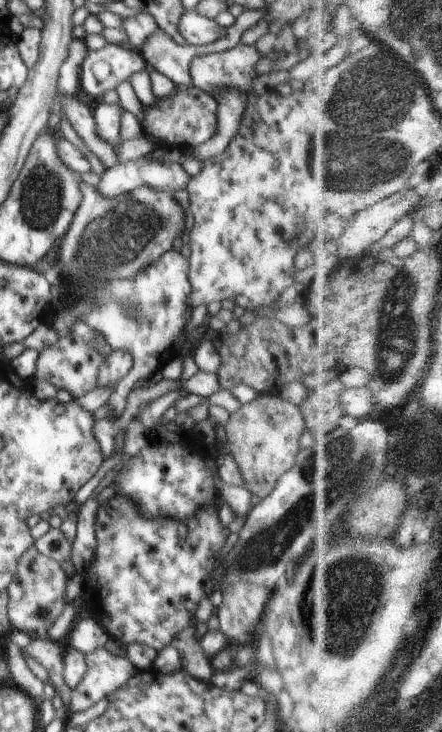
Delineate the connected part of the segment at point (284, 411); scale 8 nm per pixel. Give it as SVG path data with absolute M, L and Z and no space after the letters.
M264 394L248 404L241 404L234 413L230 413L230 420L225 426L225 430L227 446L240 470L245 483L244 488L252 493L252 496L255 495L261 499L271 494L276 482L296 464L296 457L307 440L307 429L302 410L291 402L283 400L280 395L270 396L270 394Z

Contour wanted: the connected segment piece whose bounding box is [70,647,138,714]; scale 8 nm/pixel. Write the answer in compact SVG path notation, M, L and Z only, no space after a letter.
M104 647L86 654L85 664L87 670L84 677L72 689L72 714L94 706L124 686L138 672L127 658L114 656Z

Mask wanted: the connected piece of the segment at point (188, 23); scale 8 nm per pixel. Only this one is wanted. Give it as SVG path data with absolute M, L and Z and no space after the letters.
M195 10L183 13L177 30L188 45L205 45L225 36L225 29L222 29L215 20L209 20Z

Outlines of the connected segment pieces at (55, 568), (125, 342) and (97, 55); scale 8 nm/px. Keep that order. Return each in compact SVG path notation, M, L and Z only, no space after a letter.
M35 545L28 548L18 560L12 583L8 586L7 616L13 630L38 632L50 638L47 631L63 613L66 603L66 572L61 564L43 556Z
M170 249L134 279L107 283L97 295L99 304L79 320L100 333L104 343L113 350L124 350L133 359L128 375L115 386L108 401L116 419L125 410L126 398L130 390L135 388L136 382L151 372L162 371L163 364L172 356L178 356L186 341L181 332L192 312L189 308L191 285L188 274L189 260L181 252Z
M106 44L100 50L88 48L81 65L81 85L90 96L101 99L106 92L117 90L133 74L149 69L138 50Z

